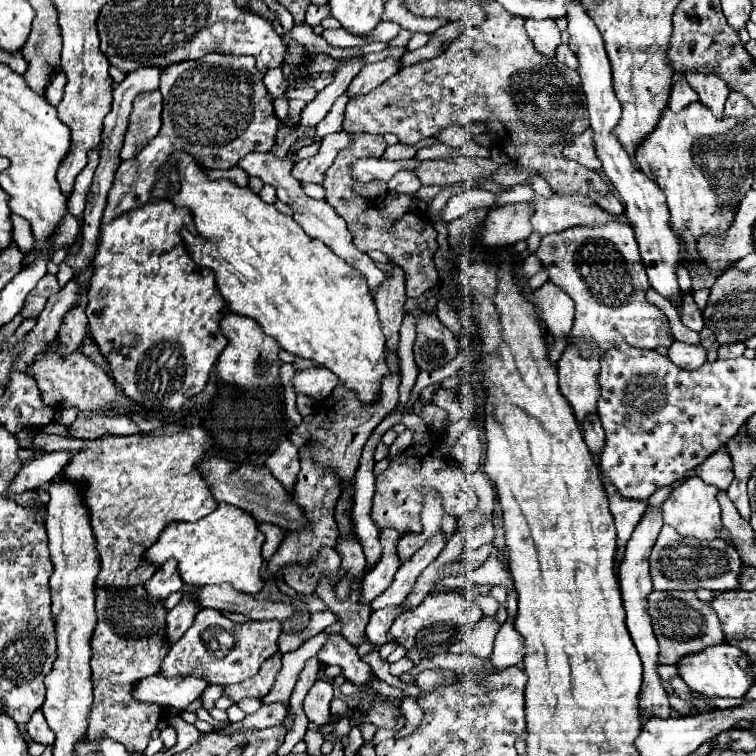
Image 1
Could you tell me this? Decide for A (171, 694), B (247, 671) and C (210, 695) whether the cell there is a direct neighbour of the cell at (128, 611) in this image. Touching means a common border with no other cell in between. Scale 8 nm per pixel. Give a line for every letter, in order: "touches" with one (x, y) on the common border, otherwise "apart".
A: touches (147, 701)
B: touches (164, 658)
C: apart

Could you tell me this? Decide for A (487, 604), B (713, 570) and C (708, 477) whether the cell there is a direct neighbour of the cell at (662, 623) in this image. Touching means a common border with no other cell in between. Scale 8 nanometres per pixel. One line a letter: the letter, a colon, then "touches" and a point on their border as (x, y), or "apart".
A: apart
B: touches (673, 590)
C: apart

